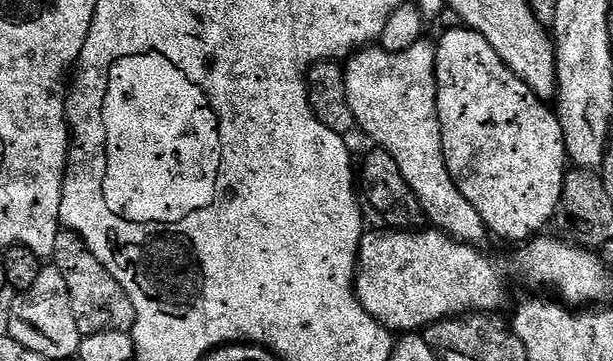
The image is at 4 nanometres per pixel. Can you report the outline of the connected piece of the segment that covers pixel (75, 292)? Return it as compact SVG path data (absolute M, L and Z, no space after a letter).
M66 228L60 229L53 265L60 270L67 283L73 316L76 317L77 328L83 336L105 332L130 334L131 329L135 327L133 300L125 292L125 288L121 288L121 284L113 280L113 276L104 268L101 260L97 260L97 256L89 252L81 235Z

